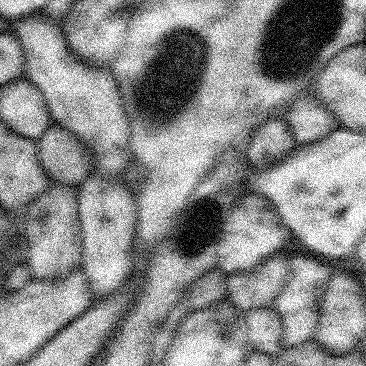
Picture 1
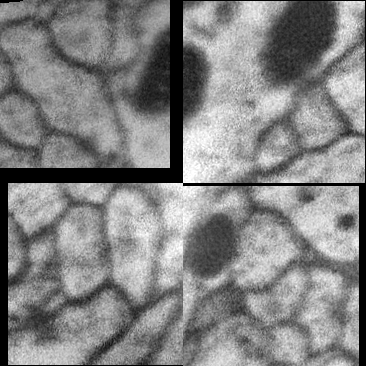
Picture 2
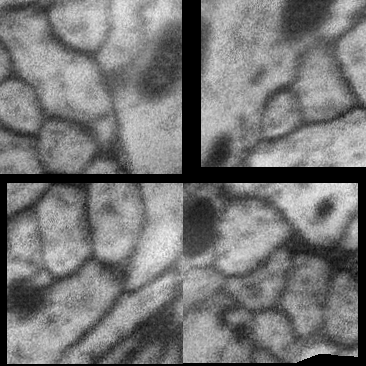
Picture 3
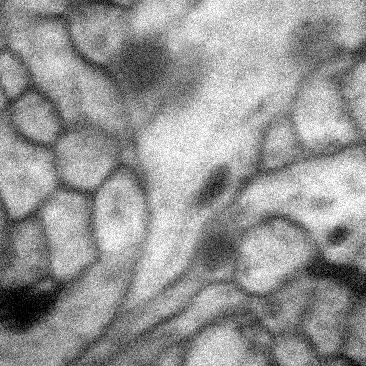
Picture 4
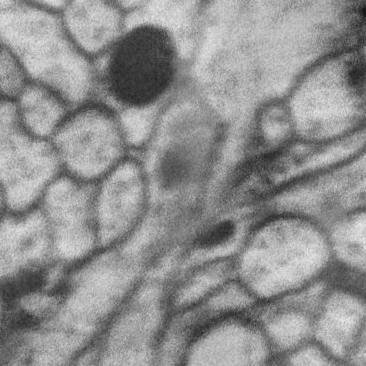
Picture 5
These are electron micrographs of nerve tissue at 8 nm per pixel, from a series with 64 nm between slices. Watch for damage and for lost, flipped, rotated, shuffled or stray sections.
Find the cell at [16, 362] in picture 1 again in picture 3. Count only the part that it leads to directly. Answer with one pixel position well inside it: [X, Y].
[22, 341]

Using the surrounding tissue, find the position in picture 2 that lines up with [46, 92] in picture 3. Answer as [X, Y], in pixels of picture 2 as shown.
[47, 104]

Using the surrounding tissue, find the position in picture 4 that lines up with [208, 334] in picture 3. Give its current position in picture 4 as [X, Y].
[225, 350]

